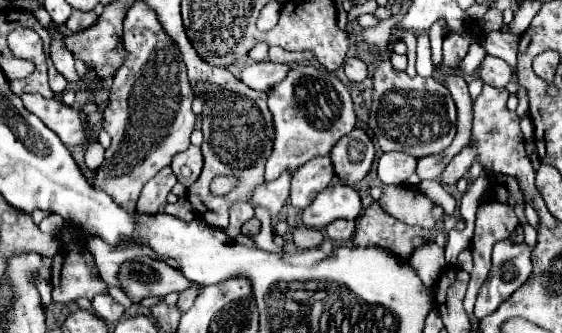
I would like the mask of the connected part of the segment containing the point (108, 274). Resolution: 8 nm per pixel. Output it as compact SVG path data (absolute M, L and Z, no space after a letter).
M88 237L86 239L86 245L90 249L90 253L94 255L94 261L96 261L96 267L100 271L100 277L110 285L110 287L118 287L122 289L122 285L118 283L118 267L126 261L126 259L132 259L132 257L140 257L140 255L148 255L148 257L154 257L154 251L146 245L128 245L128 247L118 247L118 251L112 251L108 249L108 243L104 243L102 239L94 239L94 237Z

